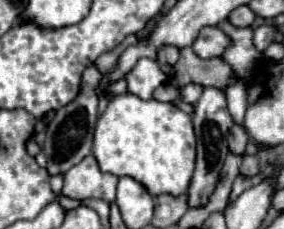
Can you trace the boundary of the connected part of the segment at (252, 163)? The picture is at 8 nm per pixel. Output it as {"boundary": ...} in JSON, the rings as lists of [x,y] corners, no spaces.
{"boundary":[[[244,155],[244,161],[240,165],[240,173],[246,177],[258,175],[258,157],[256,155]]]}

